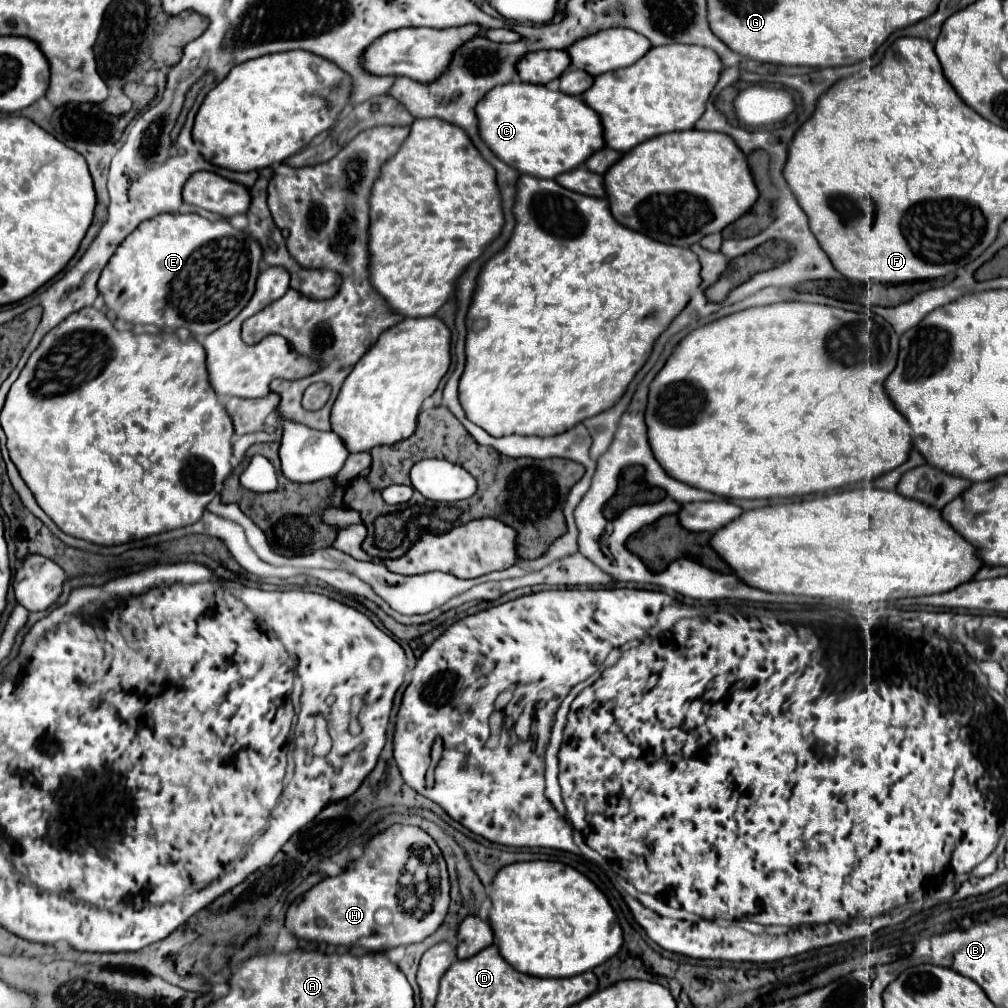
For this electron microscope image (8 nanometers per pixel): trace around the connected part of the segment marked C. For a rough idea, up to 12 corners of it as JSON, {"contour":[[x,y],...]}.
{"contour":[[516,80],[476,104],[480,138],[556,178],[604,146],[578,96]]}

